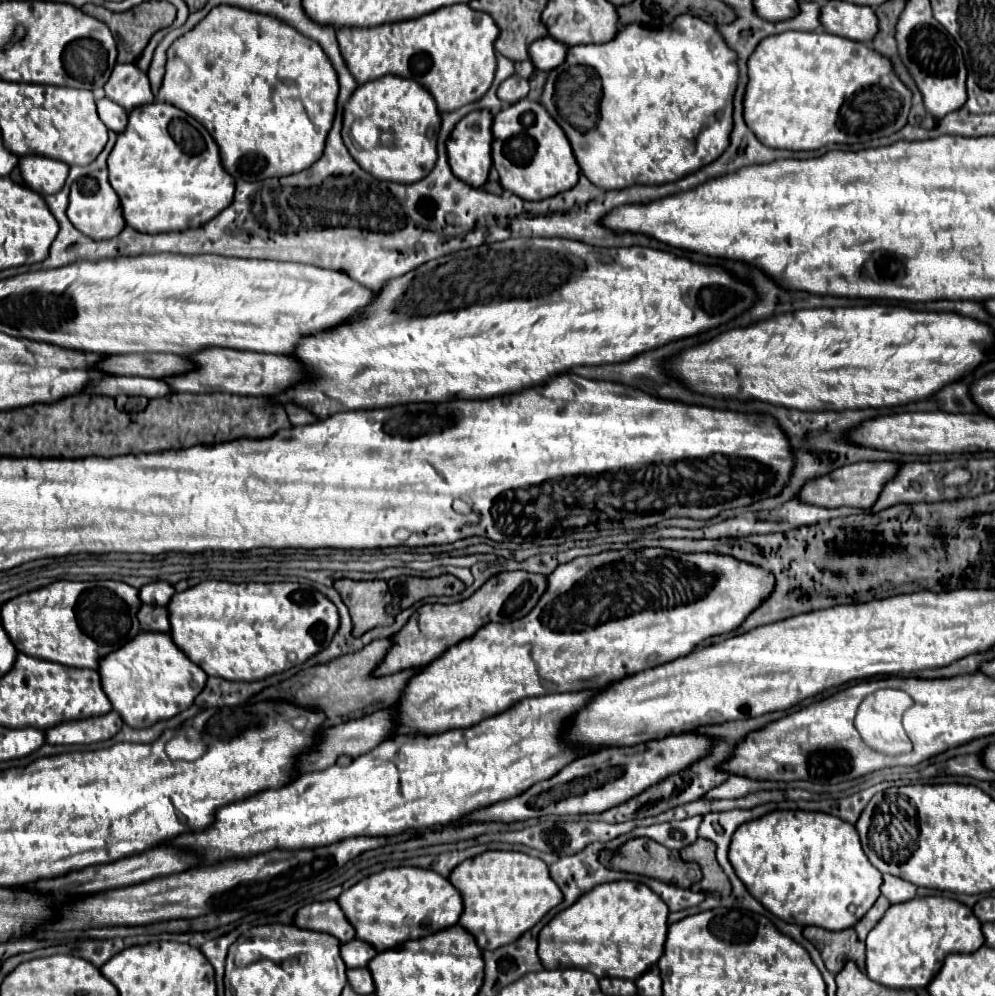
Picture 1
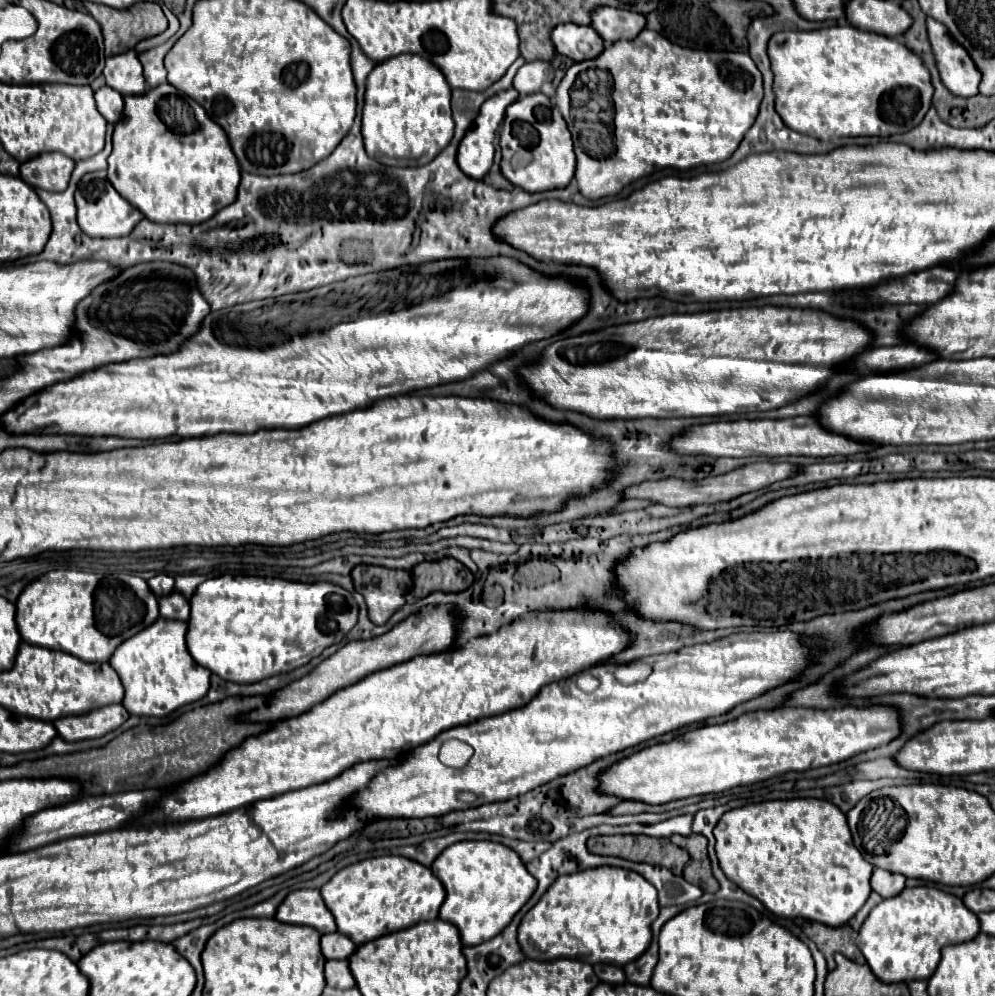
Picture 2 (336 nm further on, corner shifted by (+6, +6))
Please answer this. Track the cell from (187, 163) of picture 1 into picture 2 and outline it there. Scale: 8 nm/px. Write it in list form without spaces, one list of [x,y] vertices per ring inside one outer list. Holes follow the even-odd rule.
[[[167,82],[141,96],[125,96],[123,118],[115,124],[107,178],[141,214],[159,224],[199,224],[237,196],[239,164],[227,134],[189,96]]]

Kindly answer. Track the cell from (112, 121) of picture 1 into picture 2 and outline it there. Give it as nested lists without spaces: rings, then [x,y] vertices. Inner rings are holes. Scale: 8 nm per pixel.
[[[103,86],[95,92],[95,102],[97,102],[97,110],[101,112],[101,116],[107,118],[107,122],[115,124],[121,120],[121,114],[123,114],[123,96],[109,88],[109,86]]]

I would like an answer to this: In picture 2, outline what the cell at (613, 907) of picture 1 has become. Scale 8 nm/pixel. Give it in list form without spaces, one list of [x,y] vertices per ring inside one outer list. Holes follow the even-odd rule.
[[[599,866],[559,876],[523,916],[519,944],[527,958],[581,958],[589,964],[625,966],[651,946],[651,924],[659,916],[657,890],[633,870]]]

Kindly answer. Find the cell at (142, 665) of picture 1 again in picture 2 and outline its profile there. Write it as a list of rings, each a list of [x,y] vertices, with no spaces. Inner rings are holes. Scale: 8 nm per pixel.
[[[159,618],[149,630],[141,630],[141,634],[135,634],[113,652],[109,664],[117,670],[125,686],[123,702],[129,714],[161,718],[207,694],[211,672],[193,662],[193,656],[185,646],[185,632],[187,622]]]

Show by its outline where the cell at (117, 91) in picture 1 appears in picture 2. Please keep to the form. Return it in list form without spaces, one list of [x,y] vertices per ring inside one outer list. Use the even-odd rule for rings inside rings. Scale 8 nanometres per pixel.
[[[127,50],[117,56],[109,56],[103,70],[107,86],[117,90],[123,96],[137,96],[147,90],[143,78],[143,66],[135,50]]]

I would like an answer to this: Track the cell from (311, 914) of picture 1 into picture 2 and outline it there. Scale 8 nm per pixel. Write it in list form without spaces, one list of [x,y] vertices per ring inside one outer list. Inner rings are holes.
[[[295,890],[291,892],[279,906],[277,916],[279,922],[287,924],[305,924],[313,926],[321,934],[335,932],[335,918],[325,906],[319,890]]]

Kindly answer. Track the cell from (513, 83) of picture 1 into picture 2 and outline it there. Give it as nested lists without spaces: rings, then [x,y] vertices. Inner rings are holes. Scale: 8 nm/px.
[[[543,60],[527,62],[519,68],[517,76],[513,78],[513,88],[519,92],[519,96],[535,94],[541,90],[543,82],[549,80],[549,74],[551,74],[549,62],[543,62]]]

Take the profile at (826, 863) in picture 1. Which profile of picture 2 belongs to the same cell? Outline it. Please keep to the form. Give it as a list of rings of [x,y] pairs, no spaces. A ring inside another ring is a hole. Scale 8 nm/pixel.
[[[769,800],[729,810],[721,816],[721,822],[717,824],[715,840],[719,866],[725,876],[741,890],[763,902],[765,908],[777,916],[801,916],[827,926],[843,926],[859,912],[859,908],[871,894],[869,878],[873,866],[865,862],[865,858],[861,858],[861,852],[853,846],[845,814],[827,800]]]

